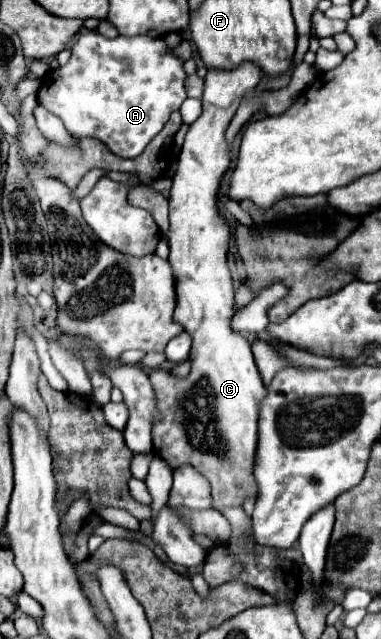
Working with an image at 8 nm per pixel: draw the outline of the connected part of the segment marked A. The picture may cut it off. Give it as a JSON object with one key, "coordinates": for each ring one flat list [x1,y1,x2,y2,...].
{"coordinates":[[87,31,71,47,67,65,43,77,37,101,61,117,75,139,95,137,115,155,133,159,145,151,169,115,187,99,185,77,183,59,161,37,119,35,107,39,97,31]]}

